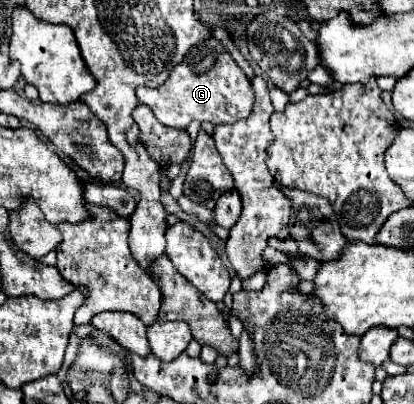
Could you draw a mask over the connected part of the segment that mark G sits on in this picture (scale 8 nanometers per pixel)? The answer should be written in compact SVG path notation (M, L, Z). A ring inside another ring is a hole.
M212 37L206 43L192 47L184 61L174 67L166 83L156 89L140 87L136 91L136 97L140 103L152 109L162 125L186 129L192 121L210 121L214 125L220 125L246 119L246 115L252 111L254 91L250 79L234 63L230 53L226 53L224 47Z

